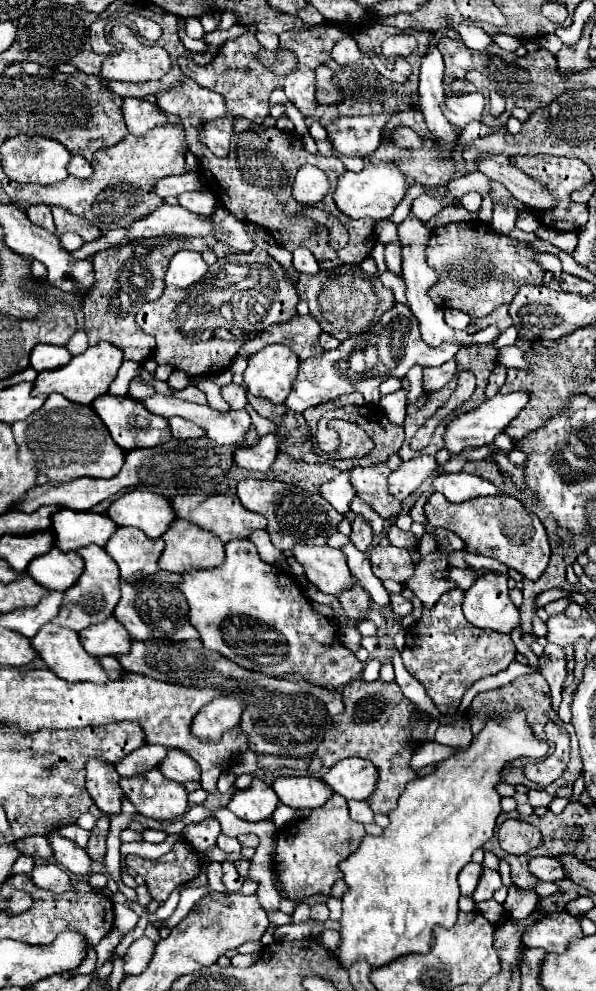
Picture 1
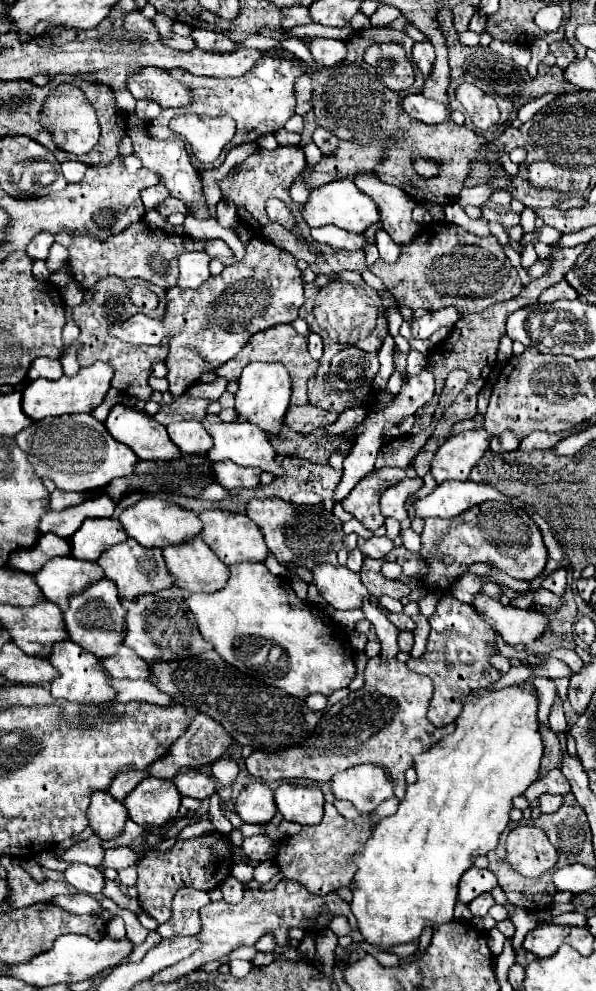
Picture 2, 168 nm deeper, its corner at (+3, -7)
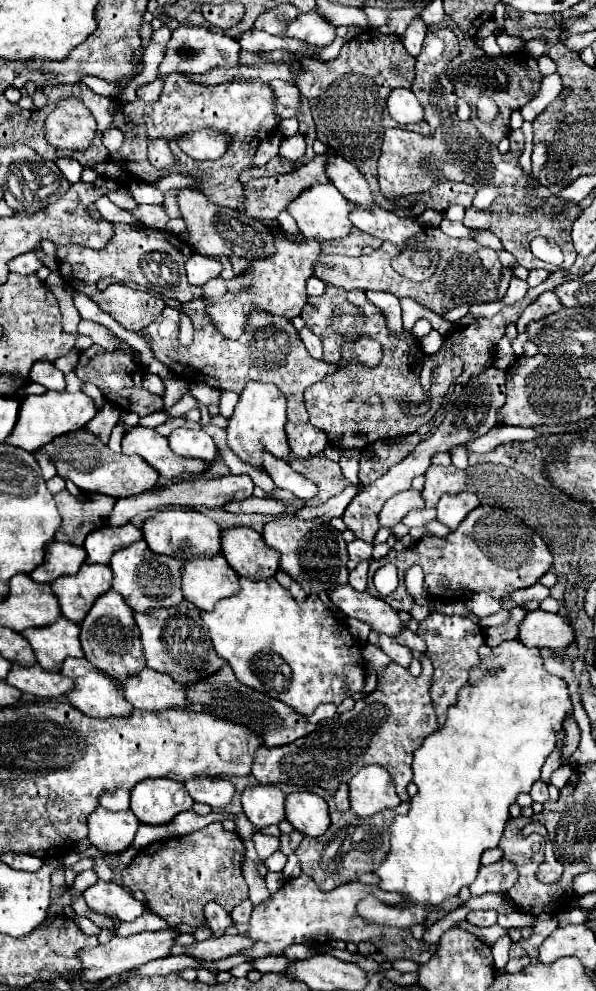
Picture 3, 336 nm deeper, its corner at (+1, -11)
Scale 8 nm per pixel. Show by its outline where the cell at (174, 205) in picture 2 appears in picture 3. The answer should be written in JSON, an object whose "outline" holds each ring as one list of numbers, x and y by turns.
{"outline":[[142,204,136,210,132,210,132,216,142,224,146,224,148,228,160,228,160,230,166,230,166,224,170,220,170,216,166,214,166,208,160,204,154,204,154,206]]}

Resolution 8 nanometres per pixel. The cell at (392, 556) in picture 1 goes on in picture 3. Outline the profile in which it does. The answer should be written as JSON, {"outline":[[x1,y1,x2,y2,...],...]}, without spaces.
{"outline":[[478,506,446,538,424,536,412,548,406,548,401,552,390,550,384,558,372,560,370,572,368,572,368,592,372,596,378,596,378,590,372,584,372,576,378,568,382,568,388,562,396,564,400,586,396,592,386,596,384,600,394,610,410,610,416,602,406,592,402,578,404,578,406,570,414,564,422,566,424,590,434,598,454,600,454,598,462,598,466,592,486,592,492,598,502,600,506,594,510,594,518,588,528,588,528,586,536,584,540,580,540,576,544,576,550,570,552,554,550,554,546,542,536,532,532,532,532,528,528,528,526,524,514,524,514,522,504,524,504,520,494,520,490,516,480,514,480,506]]}

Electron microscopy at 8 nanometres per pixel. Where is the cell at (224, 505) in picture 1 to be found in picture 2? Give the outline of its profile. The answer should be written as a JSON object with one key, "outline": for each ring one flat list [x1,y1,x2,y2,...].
{"outline":[[206,510,200,514,200,520,204,524,204,530,200,536,228,566,236,562,264,562,266,560,268,548,266,548,264,536,260,528,248,516,226,512,226,510]]}

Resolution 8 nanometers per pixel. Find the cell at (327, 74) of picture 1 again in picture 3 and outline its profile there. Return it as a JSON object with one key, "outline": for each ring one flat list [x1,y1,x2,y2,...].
{"outline":[[272,80,270,84,276,96,276,114,280,118,296,118,302,100,302,94,296,84,284,84,284,80]]}

